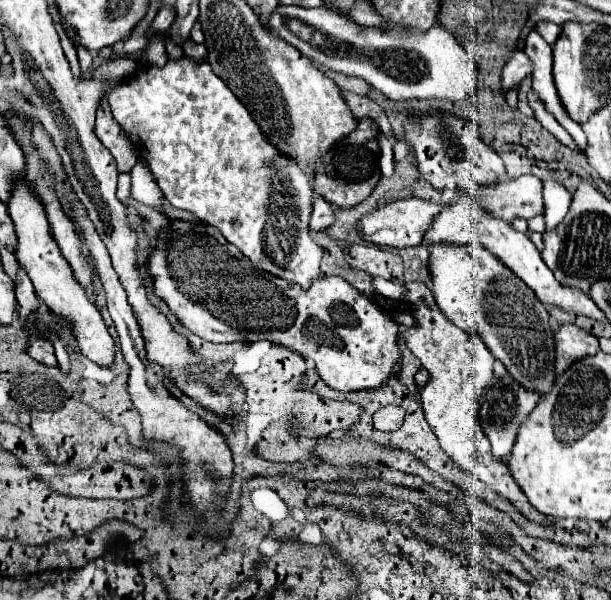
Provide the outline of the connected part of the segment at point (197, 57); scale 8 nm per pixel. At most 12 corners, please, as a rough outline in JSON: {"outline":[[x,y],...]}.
{"outline":[[192,40],[182,46],[185,56],[202,62],[207,59],[204,44]]}

